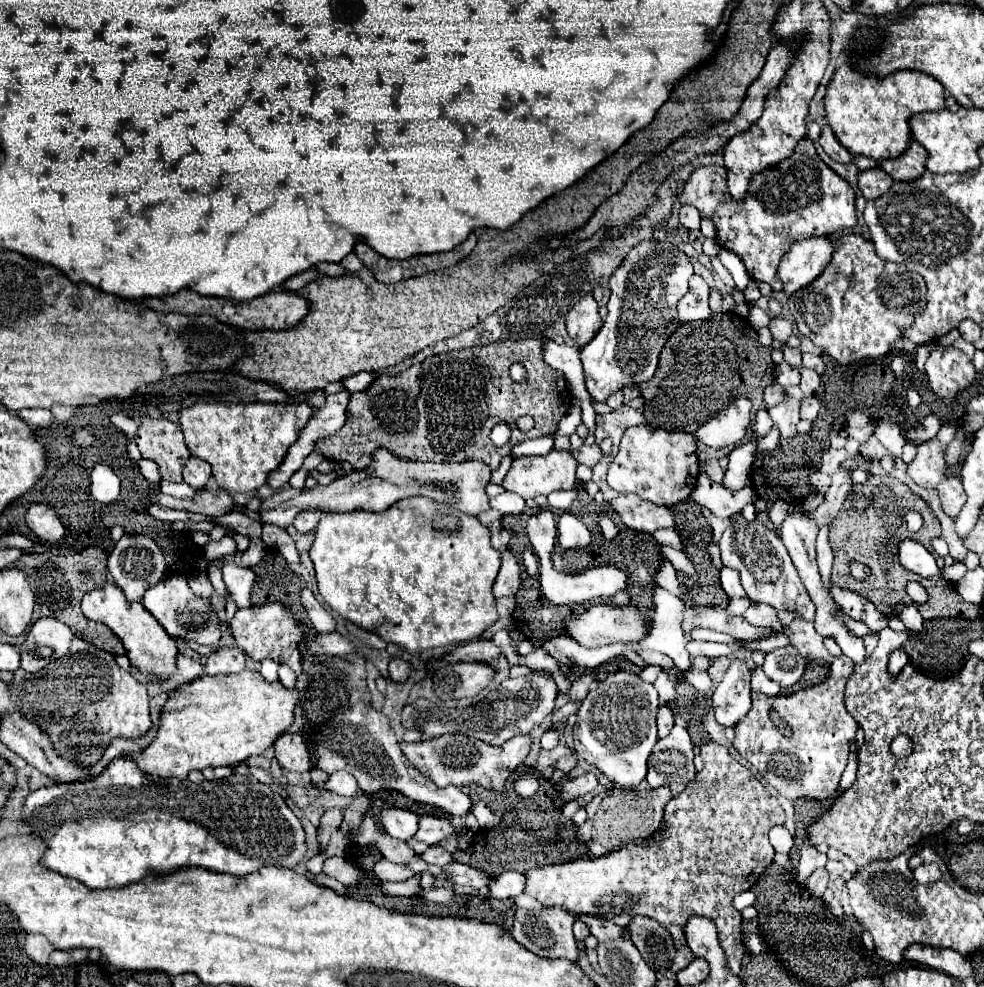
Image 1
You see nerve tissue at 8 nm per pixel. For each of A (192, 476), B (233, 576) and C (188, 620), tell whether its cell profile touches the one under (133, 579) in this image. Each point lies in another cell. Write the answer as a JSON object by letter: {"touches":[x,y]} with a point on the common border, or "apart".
{"A":"apart","B":"apart","C":{"touches":[149,588]}}

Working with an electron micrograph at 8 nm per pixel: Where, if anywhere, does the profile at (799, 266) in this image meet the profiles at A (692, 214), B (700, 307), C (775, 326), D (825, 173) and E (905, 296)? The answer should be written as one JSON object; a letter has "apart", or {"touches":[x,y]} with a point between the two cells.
{"A":"apart","B":"apart","C":"apart","D":{"touches":[787,251]},"E":{"touches":[818,275]}}

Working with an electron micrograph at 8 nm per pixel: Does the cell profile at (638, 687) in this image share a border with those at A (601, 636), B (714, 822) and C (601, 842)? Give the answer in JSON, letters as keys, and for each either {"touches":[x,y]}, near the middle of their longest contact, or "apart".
{"A":"apart","B":"apart","C":{"touches":[624,787]}}

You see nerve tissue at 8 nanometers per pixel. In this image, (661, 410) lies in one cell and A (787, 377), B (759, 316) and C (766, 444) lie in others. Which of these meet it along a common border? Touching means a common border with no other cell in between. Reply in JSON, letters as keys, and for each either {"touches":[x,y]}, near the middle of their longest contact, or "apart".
{"A":{"touches":[774,374]},"B":{"touches":[751,325]},"C":"apart"}

